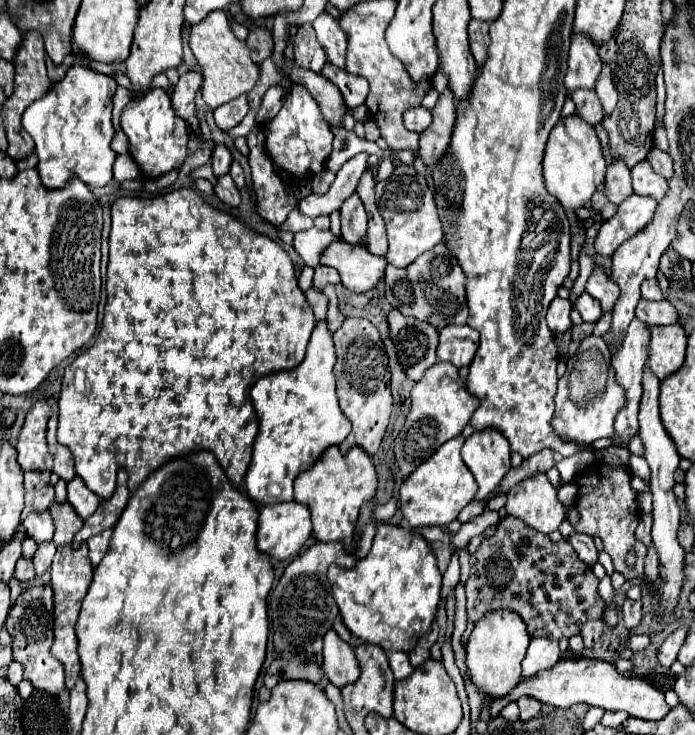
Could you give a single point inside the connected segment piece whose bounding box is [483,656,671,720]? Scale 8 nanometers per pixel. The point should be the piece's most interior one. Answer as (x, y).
(594, 682)

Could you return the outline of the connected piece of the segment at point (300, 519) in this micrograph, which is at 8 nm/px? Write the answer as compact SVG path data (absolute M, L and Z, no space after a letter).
M299 502L267 504L259 508L257 550L269 558L287 560L295 556L311 536L309 508Z

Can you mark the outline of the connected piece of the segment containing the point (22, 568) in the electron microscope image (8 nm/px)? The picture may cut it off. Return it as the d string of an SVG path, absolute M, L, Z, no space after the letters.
M21 556L17 560L17 568L15 568L15 578L23 580L23 582L31 582L35 578L35 570L33 570L33 564L29 558Z

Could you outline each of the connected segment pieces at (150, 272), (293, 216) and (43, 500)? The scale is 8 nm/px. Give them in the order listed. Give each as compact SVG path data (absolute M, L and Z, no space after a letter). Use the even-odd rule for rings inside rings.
M191 188L173 190L161 196L153 198L119 198L113 208L113 228L109 236L109 268L107 268L106 292L107 303L104 310L103 326L93 342L93 346L75 358L75 362L69 365L63 376L61 394L59 394L59 426L57 426L57 440L67 446L75 460L75 472L77 476L95 492L101 500L107 500L115 492L117 482L117 470L121 468L117 454L123 452L124 467L129 474L129 490L135 492L139 484L155 470L161 468L167 460L173 460L177 456L185 456L195 450L211 450L219 462L219 466L225 470L229 482L239 488L247 466L251 462L253 452L253 440L257 436L257 416L251 404L251 388L253 384L271 374L271 372L283 372L297 368L305 358L305 348L311 338L311 332L317 324L313 310L303 294L303 290L297 286L295 268L291 264L291 258L287 252L273 242L267 236L255 234L249 226L245 226L241 220L233 218L231 214L225 214L217 208L211 208L201 200L201 196ZM117 440L123 440L123 448L117 446Z
M297 198L295 208L293 208L291 214L287 216L287 220L281 224L281 230L299 232L299 230L305 230L305 228L309 228L309 226L307 226L307 216L303 216L303 214L299 212L299 198Z
M49 470L25 472L25 508L21 518L25 518L33 510L43 512L51 506L55 492L49 482L49 476L51 476Z

